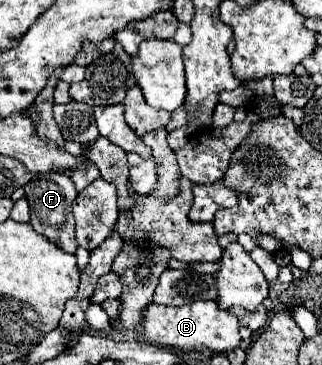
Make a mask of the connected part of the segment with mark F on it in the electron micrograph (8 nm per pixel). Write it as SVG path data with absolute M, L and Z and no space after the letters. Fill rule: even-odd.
M66 173L36 175L32 181L28 181L24 185L24 197L28 199L30 211L32 211L30 225L68 253L74 253L78 247L78 243L74 239L74 217L72 217L72 201L76 195L78 193L72 187L72 181Z

